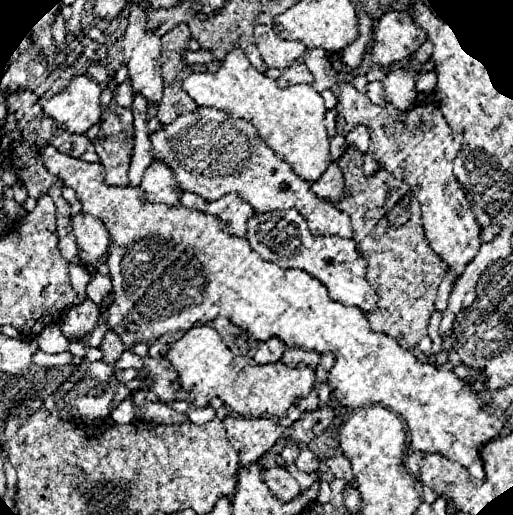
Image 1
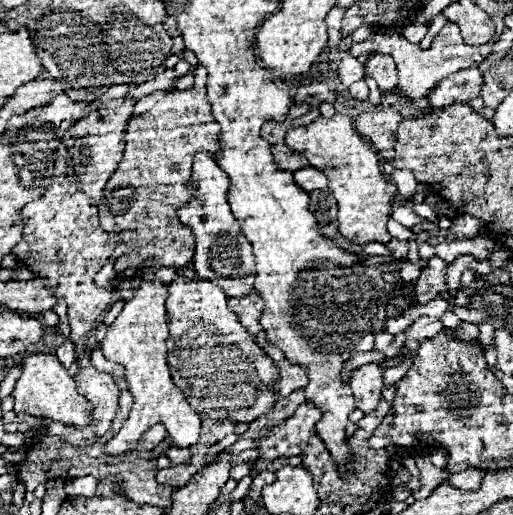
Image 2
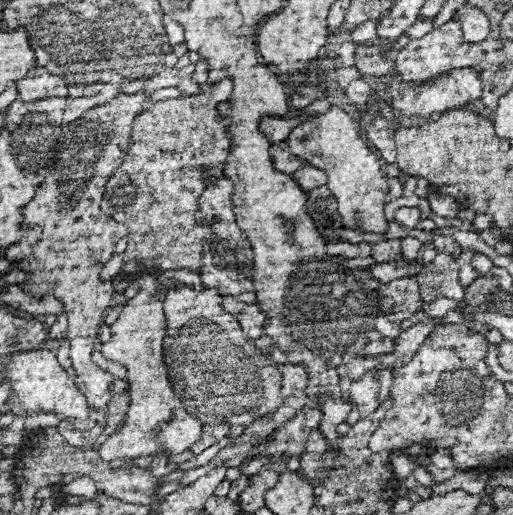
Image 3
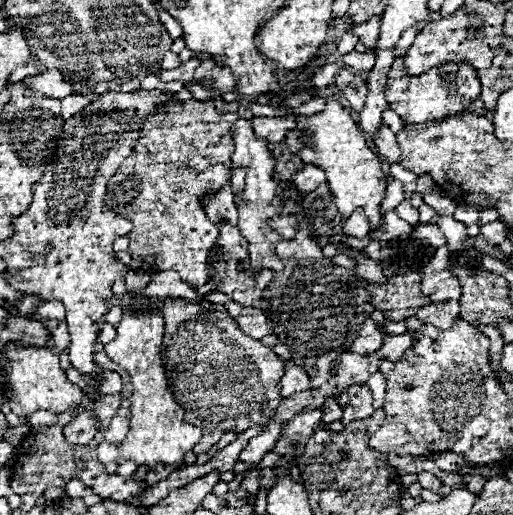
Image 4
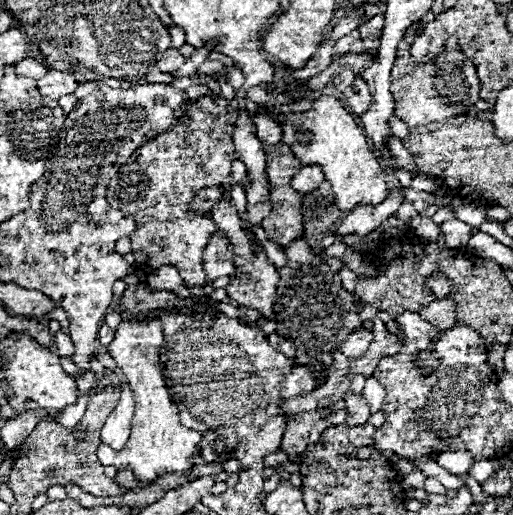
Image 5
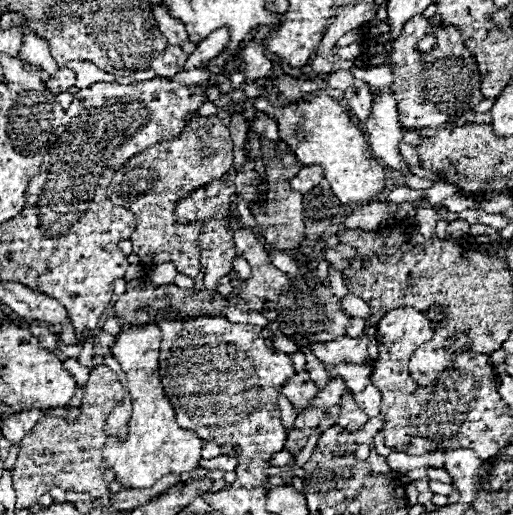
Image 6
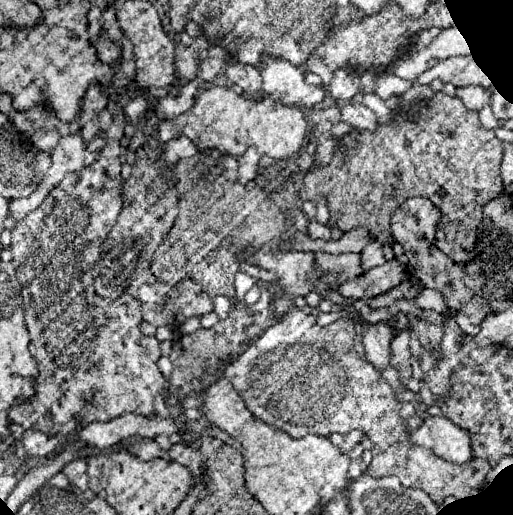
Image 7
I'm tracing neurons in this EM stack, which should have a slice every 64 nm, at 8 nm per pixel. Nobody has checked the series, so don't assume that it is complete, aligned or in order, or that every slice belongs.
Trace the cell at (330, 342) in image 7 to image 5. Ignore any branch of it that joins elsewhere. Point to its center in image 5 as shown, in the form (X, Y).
(220, 373)

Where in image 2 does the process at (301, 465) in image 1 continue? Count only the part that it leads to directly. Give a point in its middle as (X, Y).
(350, 71)

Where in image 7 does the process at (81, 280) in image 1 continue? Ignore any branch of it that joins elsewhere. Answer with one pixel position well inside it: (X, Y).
(429, 300)

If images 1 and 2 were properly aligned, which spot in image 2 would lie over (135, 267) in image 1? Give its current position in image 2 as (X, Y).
(354, 331)

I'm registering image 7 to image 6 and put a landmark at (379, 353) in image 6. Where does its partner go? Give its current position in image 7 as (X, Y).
(412, 257)

